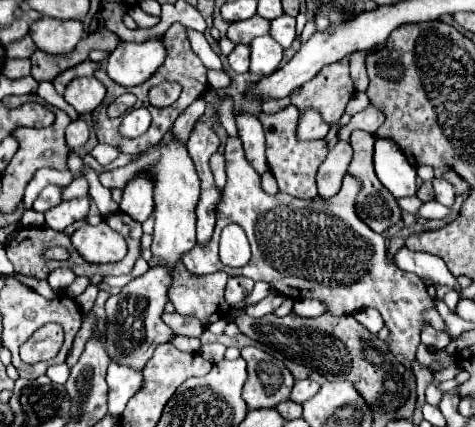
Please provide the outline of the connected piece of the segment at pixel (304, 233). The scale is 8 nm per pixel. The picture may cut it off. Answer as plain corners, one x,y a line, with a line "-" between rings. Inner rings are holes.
239,138
227,140
225,174
227,174
227,184
223,188
223,198
217,206
217,224
215,224
213,240
205,248
195,246
191,252
187,252
183,256
185,268
193,274
199,274
199,276
223,270
229,276
247,276
255,282
263,280
263,282
271,284
277,292
281,292
289,298
317,298
319,302
323,302
327,306
329,314
337,314
337,316
353,314
353,312
363,310
363,308
375,308
383,316
385,326
391,330
391,334
389,334
391,354
401,358
401,364
405,364
405,368
413,370
415,352
417,352
417,346
421,344
419,334
421,334
423,322
427,320
437,330
443,330
445,324
443,324
441,316
437,314
437,310
433,308
433,298
427,294
427,286
415,274
403,272
399,266
395,266
393,260
389,262
385,238
381,234
373,232
357,216
355,198
361,190
361,182
357,182
357,178
353,178
351,174
345,174
343,188
339,190
339,194
333,196
333,198
327,198
327,200
319,198
319,196
313,198
313,200
297,200
293,196
281,194
281,192
275,194
275,196
269,196
259,184
259,174
245,160
243,144
241,144
-
229,222
239,224
247,232
249,242
251,242
253,256
241,268
229,268
229,266
221,264
219,259
220,235
222,228
227,226

